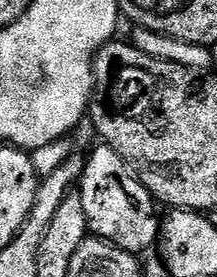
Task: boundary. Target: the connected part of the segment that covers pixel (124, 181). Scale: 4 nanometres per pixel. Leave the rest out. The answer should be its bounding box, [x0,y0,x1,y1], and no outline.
[79,145,159,256]

